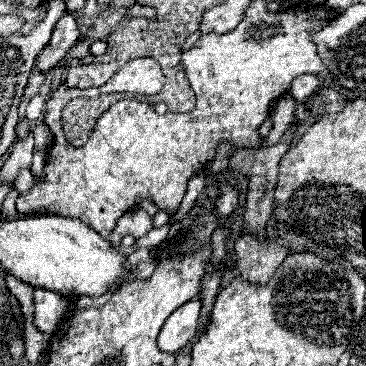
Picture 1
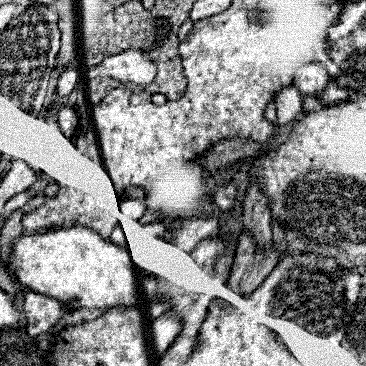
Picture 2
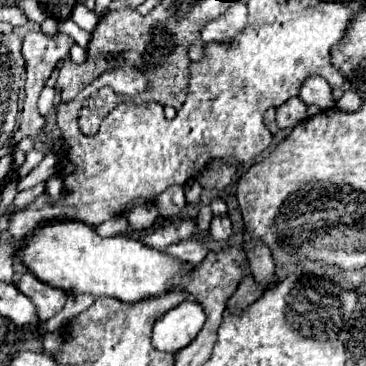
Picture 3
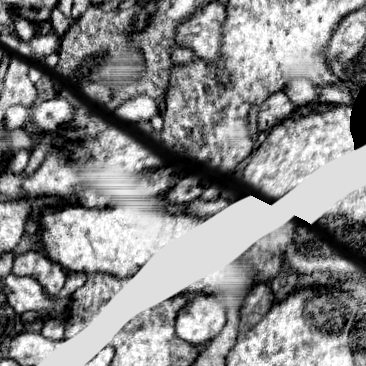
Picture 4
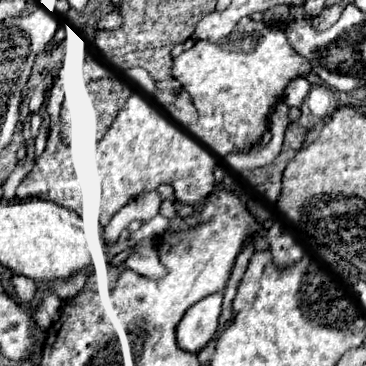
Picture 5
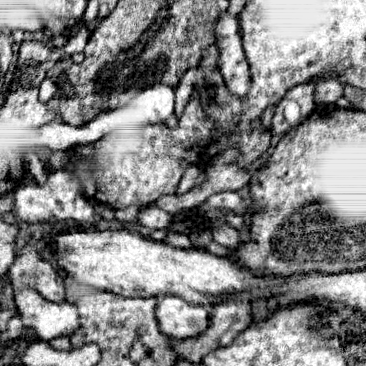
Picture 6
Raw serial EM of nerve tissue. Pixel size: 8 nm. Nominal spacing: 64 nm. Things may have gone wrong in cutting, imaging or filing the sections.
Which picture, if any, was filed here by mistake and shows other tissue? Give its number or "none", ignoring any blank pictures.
none

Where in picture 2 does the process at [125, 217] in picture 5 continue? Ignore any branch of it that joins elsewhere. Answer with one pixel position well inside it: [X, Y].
[131, 211]

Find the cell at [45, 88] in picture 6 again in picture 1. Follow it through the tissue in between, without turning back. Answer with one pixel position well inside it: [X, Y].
[35, 111]

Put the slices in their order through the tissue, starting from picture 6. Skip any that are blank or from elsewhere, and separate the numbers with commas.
6, 4, 3, 2, 1, 5

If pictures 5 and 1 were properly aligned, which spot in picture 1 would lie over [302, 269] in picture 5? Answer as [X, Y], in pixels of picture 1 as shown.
[272, 279]

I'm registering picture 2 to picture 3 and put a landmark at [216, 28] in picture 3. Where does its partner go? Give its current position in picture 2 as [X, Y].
[204, 12]

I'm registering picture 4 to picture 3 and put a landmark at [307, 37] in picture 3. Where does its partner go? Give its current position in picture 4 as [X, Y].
[281, 33]

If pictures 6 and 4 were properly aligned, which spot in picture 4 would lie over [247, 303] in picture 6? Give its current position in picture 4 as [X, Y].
[263, 298]

